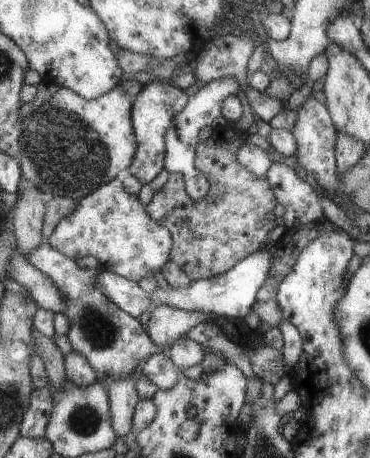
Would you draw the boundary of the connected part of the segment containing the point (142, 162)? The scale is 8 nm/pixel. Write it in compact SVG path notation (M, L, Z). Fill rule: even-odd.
M152 80L132 98L131 123L136 141L136 150L131 163L124 170L124 174L135 176L141 184L150 182L163 167L165 151L164 133L172 124L175 114L178 114L187 103L188 91L174 87L168 82Z

